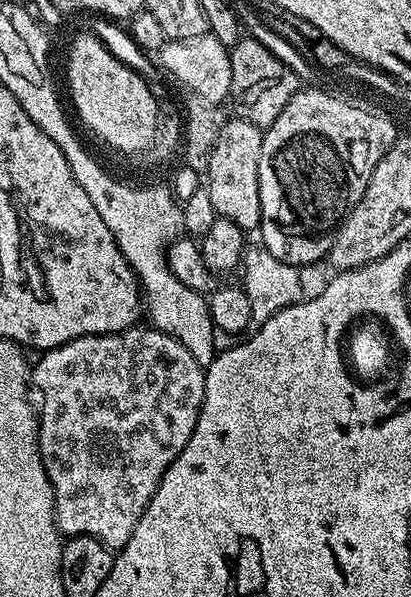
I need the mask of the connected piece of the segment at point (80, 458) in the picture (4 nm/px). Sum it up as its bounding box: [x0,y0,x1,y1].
[31,325,205,553]

